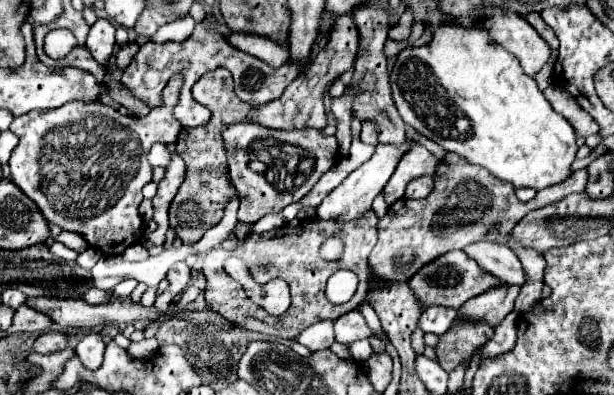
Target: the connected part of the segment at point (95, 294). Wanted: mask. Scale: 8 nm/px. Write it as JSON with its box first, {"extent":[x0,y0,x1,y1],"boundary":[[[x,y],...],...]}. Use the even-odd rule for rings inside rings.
{"extent":[81,287,111,305],"boundary":[[[92,287],[83,293],[81,298],[89,304],[97,305],[109,301],[111,292]]]}

